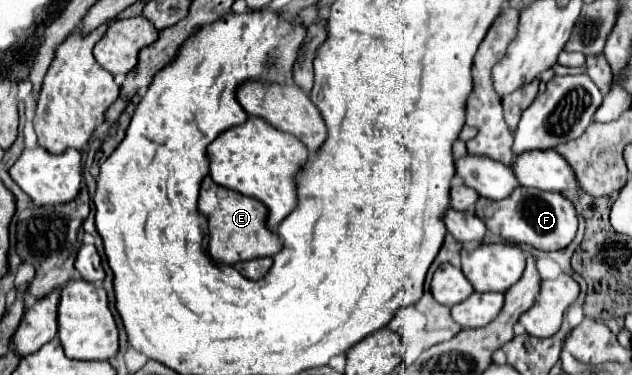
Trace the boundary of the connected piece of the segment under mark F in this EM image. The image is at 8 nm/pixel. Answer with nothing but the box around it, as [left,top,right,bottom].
[477,188,577,250]

